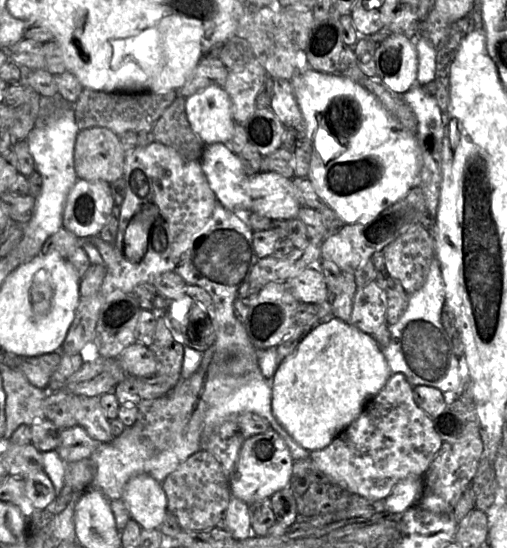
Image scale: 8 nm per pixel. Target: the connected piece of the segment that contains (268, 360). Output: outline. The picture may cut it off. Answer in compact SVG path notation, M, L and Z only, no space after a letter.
M272 347L266 350L258 350L258 365L260 370L249 372L244 376L213 376L205 378L205 383L200 398L205 403L205 416L203 422L203 432L201 434L201 450L207 443L209 437L226 420L232 420L242 414L255 413L265 418L275 432L284 440L289 448L294 461L310 457L308 450L300 446L284 429L284 427L274 417L271 409L272 387L271 380L279 366L277 350Z

